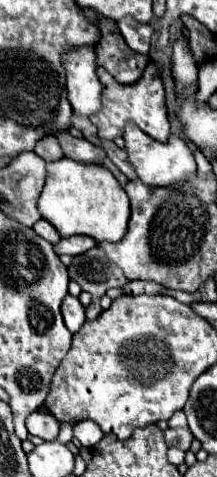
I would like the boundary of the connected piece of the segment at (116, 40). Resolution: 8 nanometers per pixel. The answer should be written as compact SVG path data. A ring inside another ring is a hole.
M97 16L95 24L101 32L101 38L95 46L97 66L103 66L119 84L137 82L141 78L149 58L133 52L125 44L125 40L123 40L123 36L113 20Z

